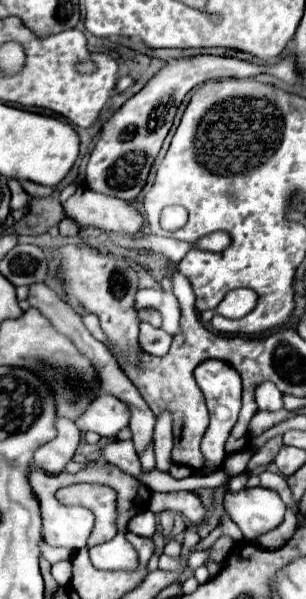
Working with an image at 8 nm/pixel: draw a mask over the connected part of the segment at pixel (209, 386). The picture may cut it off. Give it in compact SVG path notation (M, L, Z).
M206 361L206 363L198 365L194 371L194 377L196 377L196 383L202 387L202 393L206 397L206 405L208 405L208 413L210 413L210 427L202 439L202 453L208 461L208 465L202 471L206 475L210 475L212 471L218 469L218 465L222 465L222 461L226 457L224 443L226 443L226 439L228 439L232 427L236 425L236 419L238 419L242 383L240 383L240 375L236 373L236 369L232 369L224 361Z

